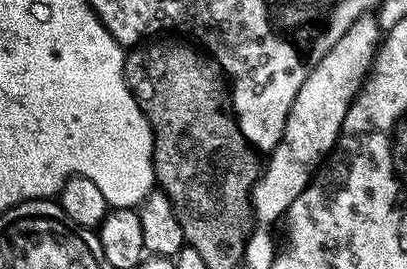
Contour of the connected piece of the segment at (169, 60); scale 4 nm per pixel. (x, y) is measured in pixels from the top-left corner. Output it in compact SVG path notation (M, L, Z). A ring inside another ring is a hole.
M162 39L139 44L126 55L126 86L132 91L140 111L146 113L154 136L157 188L168 195L175 213L186 213L186 209L242 209L242 213L246 213L250 193L260 176L260 157L244 139L237 121L227 112L228 81L222 68L213 57L193 44L158 40Z

